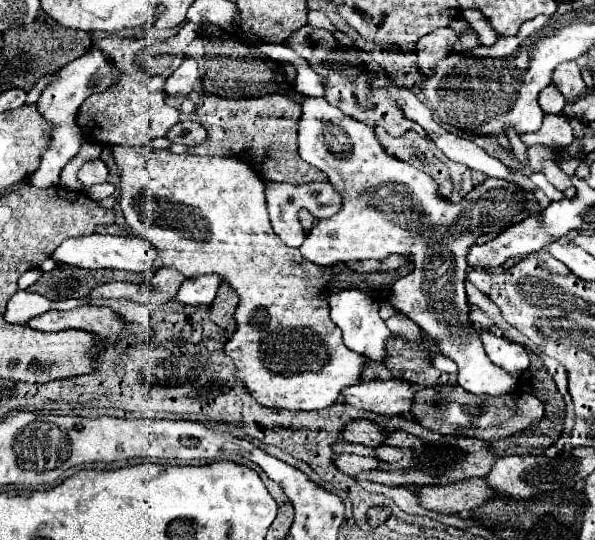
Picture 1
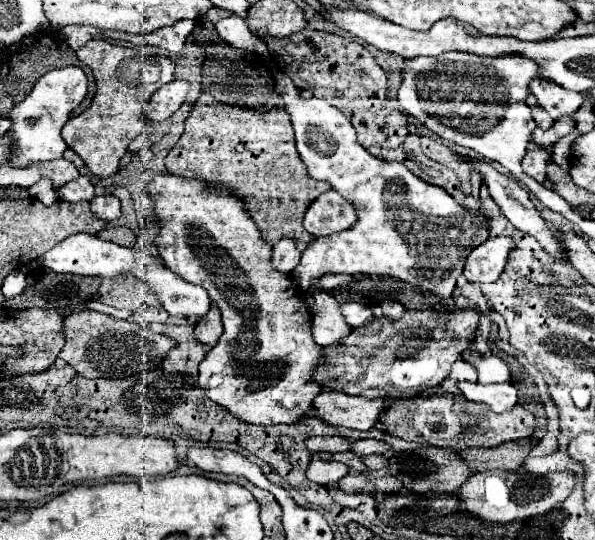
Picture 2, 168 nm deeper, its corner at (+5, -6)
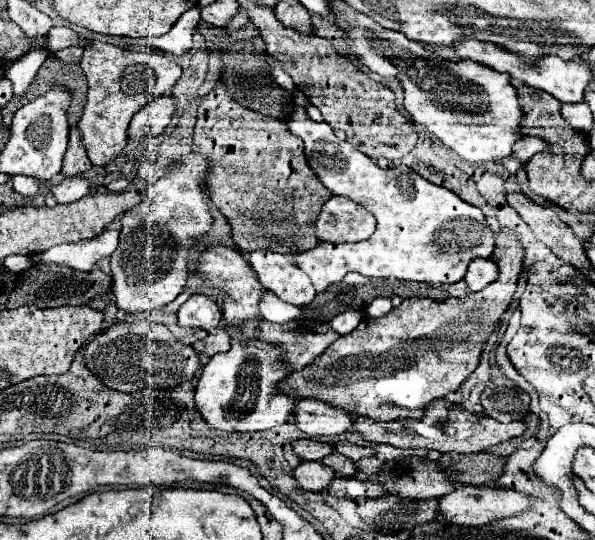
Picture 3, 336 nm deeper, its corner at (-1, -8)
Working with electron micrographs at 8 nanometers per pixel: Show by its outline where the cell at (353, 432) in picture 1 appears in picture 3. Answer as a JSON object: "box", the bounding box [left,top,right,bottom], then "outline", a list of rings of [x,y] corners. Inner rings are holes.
{"box":[292,439,334,461],"outline":[[[300,439],[292,443],[292,451],[306,461],[322,461],[326,455],[330,455],[334,449],[328,443],[320,443],[314,439]]]}

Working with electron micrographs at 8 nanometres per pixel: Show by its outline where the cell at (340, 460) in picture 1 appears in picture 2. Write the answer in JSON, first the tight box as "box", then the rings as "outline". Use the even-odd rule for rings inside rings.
{"box":[306,459,348,487],"outline":[[[312,459],[308,465],[308,473],[306,477],[318,485],[330,487],[336,481],[340,481],[344,475],[348,475],[348,467],[344,467],[342,463],[336,461],[324,461],[324,459]]]}

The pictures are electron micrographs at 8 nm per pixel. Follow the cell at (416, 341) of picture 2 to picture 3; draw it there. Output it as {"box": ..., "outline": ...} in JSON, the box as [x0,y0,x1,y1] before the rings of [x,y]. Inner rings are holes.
{"box":[278,231,524,421],"outline":[[[496,231],[496,249],[492,253],[496,265],[498,265],[498,279],[492,281],[486,289],[480,293],[470,293],[462,299],[448,297],[444,301],[424,299],[424,297],[408,297],[402,301],[400,307],[394,307],[390,313],[386,313],[380,319],[364,317],[364,321],[348,335],[342,335],[338,341],[334,341],[320,357],[316,357],[310,365],[306,365],[300,371],[292,371],[282,381],[278,381],[278,391],[290,395],[290,397],[306,397],[306,399],[318,399],[332,407],[344,409],[346,413],[356,413],[362,417],[372,417],[378,421],[394,421],[394,419],[418,419],[422,417],[426,405],[434,399],[442,399],[448,393],[456,391],[480,365],[480,353],[484,343],[488,341],[490,333],[494,331],[500,315],[508,309],[512,295],[516,291],[518,275],[522,273],[522,261],[524,261],[524,247],[518,241],[514,231]],[[434,337],[476,337],[472,341],[464,343],[452,343],[452,341],[438,341]]]}

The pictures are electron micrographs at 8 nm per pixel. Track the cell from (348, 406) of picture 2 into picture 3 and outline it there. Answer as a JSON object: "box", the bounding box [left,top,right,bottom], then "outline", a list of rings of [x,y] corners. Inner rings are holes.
{"box":[294,399,352,437],"outline":[[[300,399],[294,405],[294,425],[312,437],[338,435],[352,429],[352,417],[336,407],[314,399]]]}

